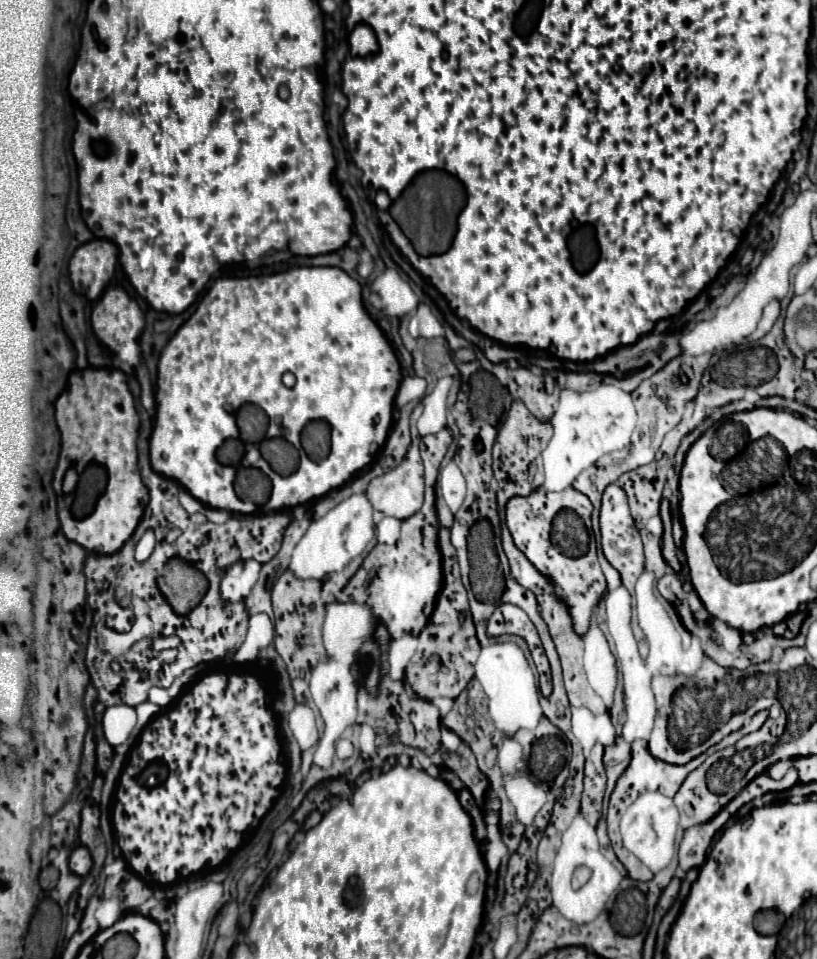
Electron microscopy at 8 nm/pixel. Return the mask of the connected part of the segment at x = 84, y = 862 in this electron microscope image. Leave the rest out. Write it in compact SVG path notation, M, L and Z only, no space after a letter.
M82 845L76 847L74 853L70 855L70 871L84 877L90 871L90 867L92 867L92 857L90 857L88 849Z

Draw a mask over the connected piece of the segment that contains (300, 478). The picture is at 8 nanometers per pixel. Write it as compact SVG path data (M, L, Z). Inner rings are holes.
M296 267L266 277L216 279L194 315L176 331L160 355L155 392L156 416L150 437L152 469L164 477L176 479L194 499L212 509L228 513L256 511L258 507L236 497L232 485L236 469L216 461L216 449L224 443L224 439L238 435L234 421L236 405L254 403L270 417L266 437L290 441L300 451L300 465L298 471L288 477L274 473L263 458L253 465L243 461L242 466L256 467L272 481L272 495L261 508L262 512L293 509L342 487L372 462L374 453L386 443L393 425L394 401L400 379L400 365L390 343L362 305L360 283L342 269ZM286 371L296 375L296 385L292 389L282 383L282 375ZM316 419L326 421L332 429L332 451L320 463L310 461L300 447L300 433L304 425Z

